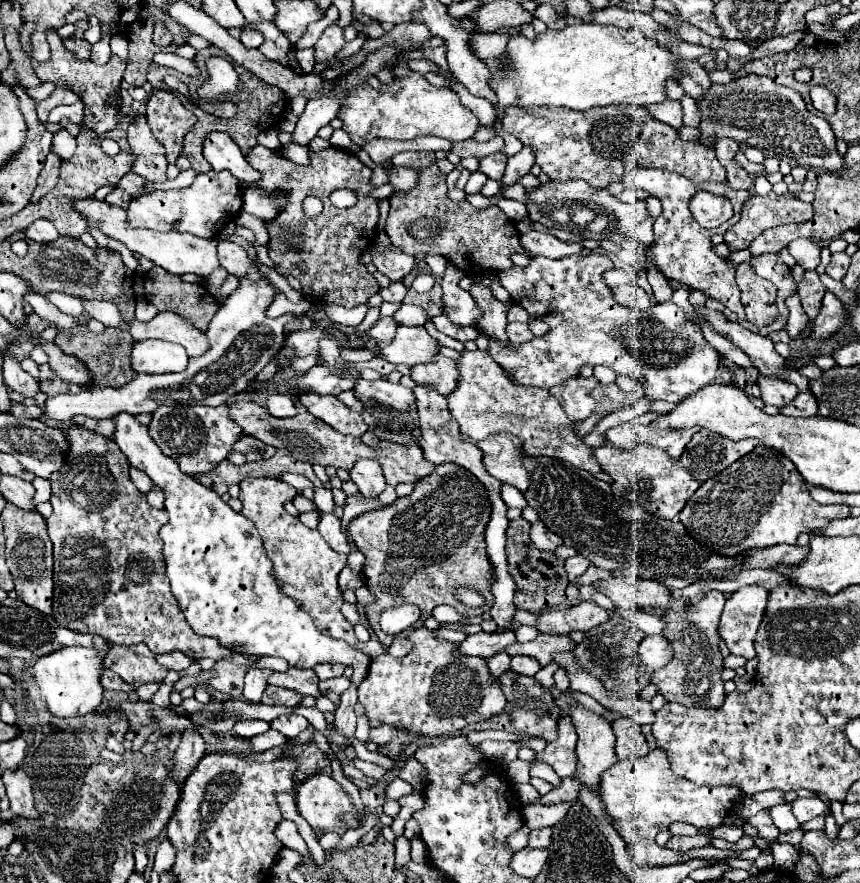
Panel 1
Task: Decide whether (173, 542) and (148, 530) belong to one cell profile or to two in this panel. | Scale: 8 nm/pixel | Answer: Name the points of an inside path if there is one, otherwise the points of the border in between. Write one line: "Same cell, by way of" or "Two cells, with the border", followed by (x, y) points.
Two cells, with the border (164, 507), (168, 512), (169, 521), (160, 529), (159, 534), (160, 539), (163, 541), (166, 575), (169, 579), (172, 595), (175, 597)

